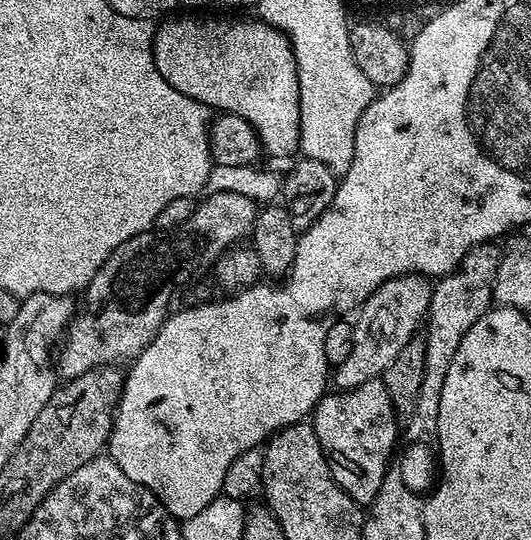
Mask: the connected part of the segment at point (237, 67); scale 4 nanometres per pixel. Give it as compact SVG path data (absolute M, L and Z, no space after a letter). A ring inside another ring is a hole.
M170 19L163 27L159 26L154 32L154 60L156 61L156 69L160 73L160 77L164 77L164 81L168 81L168 85L172 89L184 93L184 97L192 97L196 101L200 101L206 107L213 109L215 112L244 117L244 121L248 121L248 125L254 127L254 131L258 135L258 141L261 143L263 152L265 152L267 156L269 154L290 155L293 151L297 152L299 150L298 66L296 65L296 57L294 56L294 46L290 44L289 35L285 35L285 33L278 30L278 28L261 21L253 22L254 23L245 23L242 19L234 19L231 23L226 19Z

